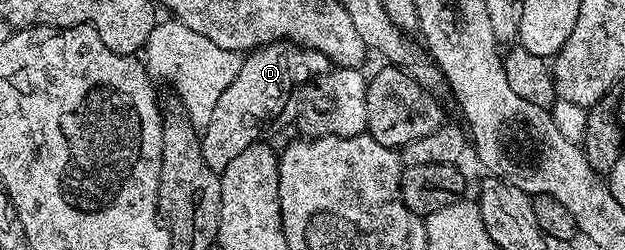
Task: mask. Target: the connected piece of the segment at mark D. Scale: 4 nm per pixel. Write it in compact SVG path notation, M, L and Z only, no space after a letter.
M290 41L267 43L258 47L244 58L237 77L217 97L217 105L213 108L213 117L209 117L209 125L202 128L203 156L209 169L223 172L237 157L237 153L249 149L249 145L260 142L263 130L279 115L279 103L283 103L291 95L291 90L308 82L312 77L332 70L333 64L320 51L309 51Z

